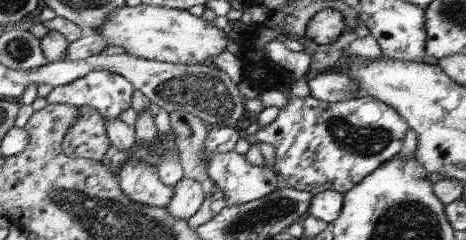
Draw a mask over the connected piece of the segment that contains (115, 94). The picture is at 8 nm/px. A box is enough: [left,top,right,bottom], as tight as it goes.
[45,70,134,123]

